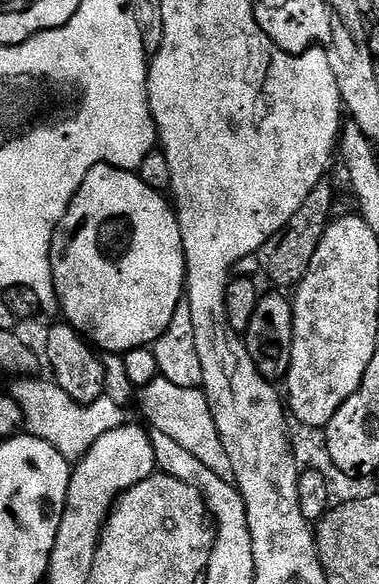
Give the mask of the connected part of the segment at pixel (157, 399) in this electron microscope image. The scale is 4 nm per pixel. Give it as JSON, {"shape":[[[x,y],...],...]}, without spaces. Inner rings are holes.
{"shape":[[[157,377],[142,387],[139,398],[139,406],[143,409],[145,417],[151,421],[151,430],[165,432],[181,448],[188,450],[209,472],[217,472],[227,482],[235,481],[235,474],[231,471],[229,456],[225,452],[225,444],[221,444],[221,436],[217,432],[217,424],[213,420],[211,405],[207,402],[207,396],[202,389],[177,388],[177,384],[169,384],[169,380]]]}

